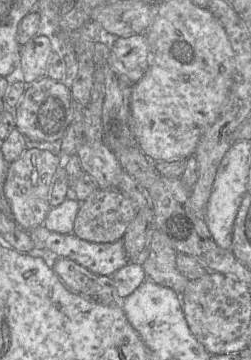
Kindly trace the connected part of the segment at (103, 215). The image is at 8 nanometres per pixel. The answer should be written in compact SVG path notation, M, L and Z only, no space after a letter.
M98 189L81 205L74 234L95 243L122 239L135 218L137 208L119 189Z

